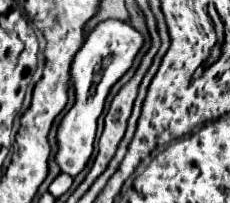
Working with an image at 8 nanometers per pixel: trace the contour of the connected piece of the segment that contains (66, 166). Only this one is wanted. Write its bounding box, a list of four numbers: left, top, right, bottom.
[56,19,142,177]

